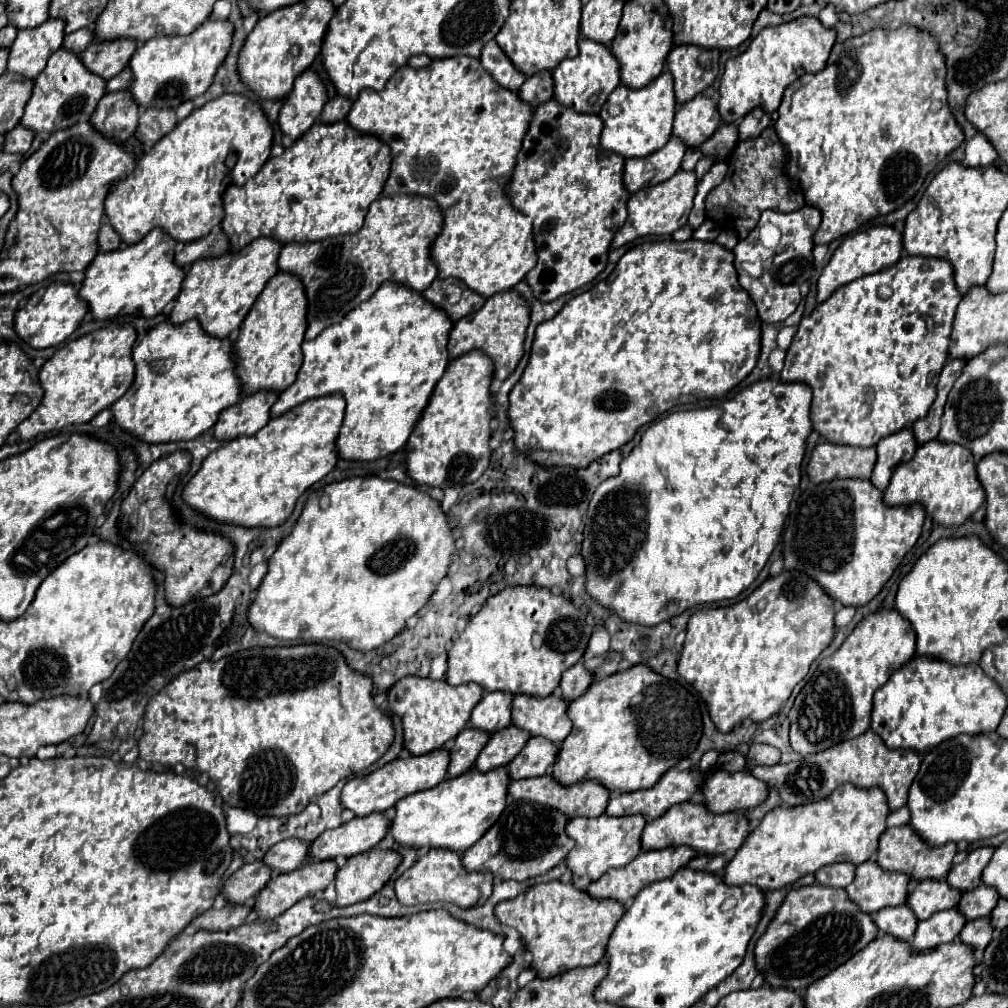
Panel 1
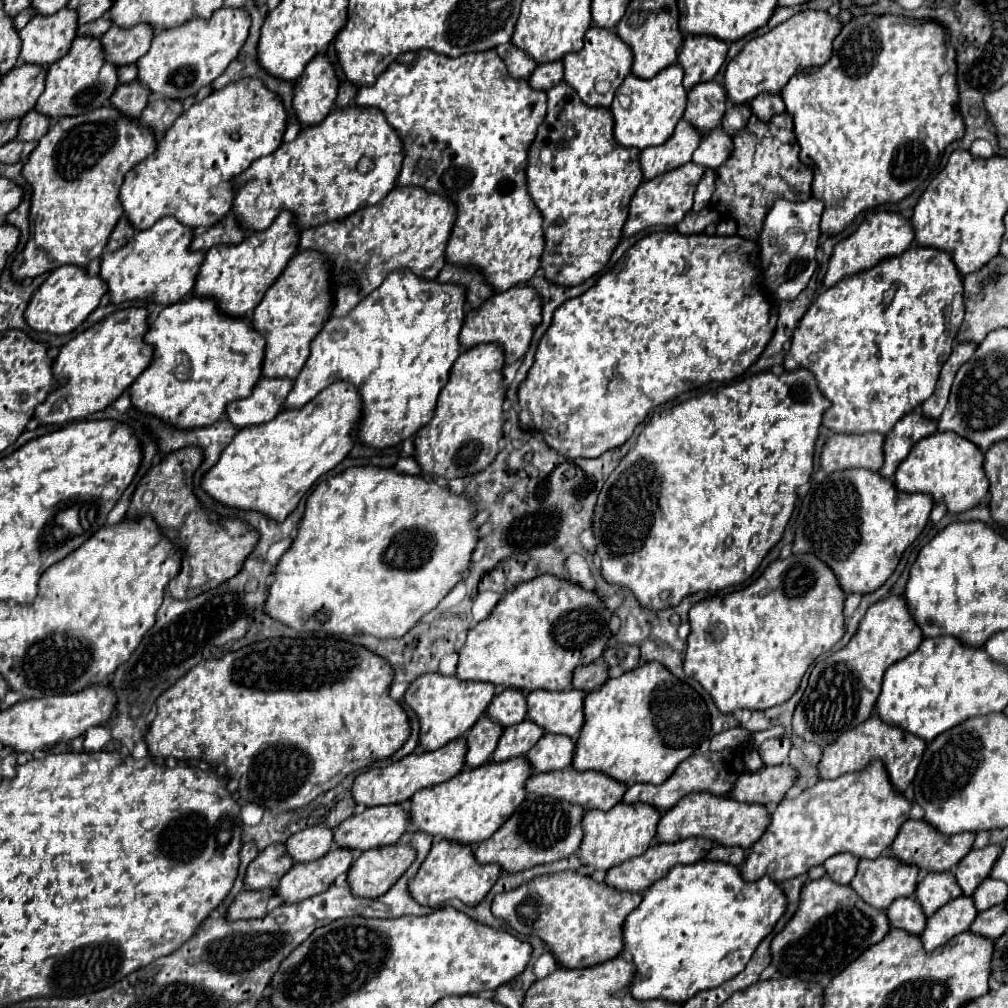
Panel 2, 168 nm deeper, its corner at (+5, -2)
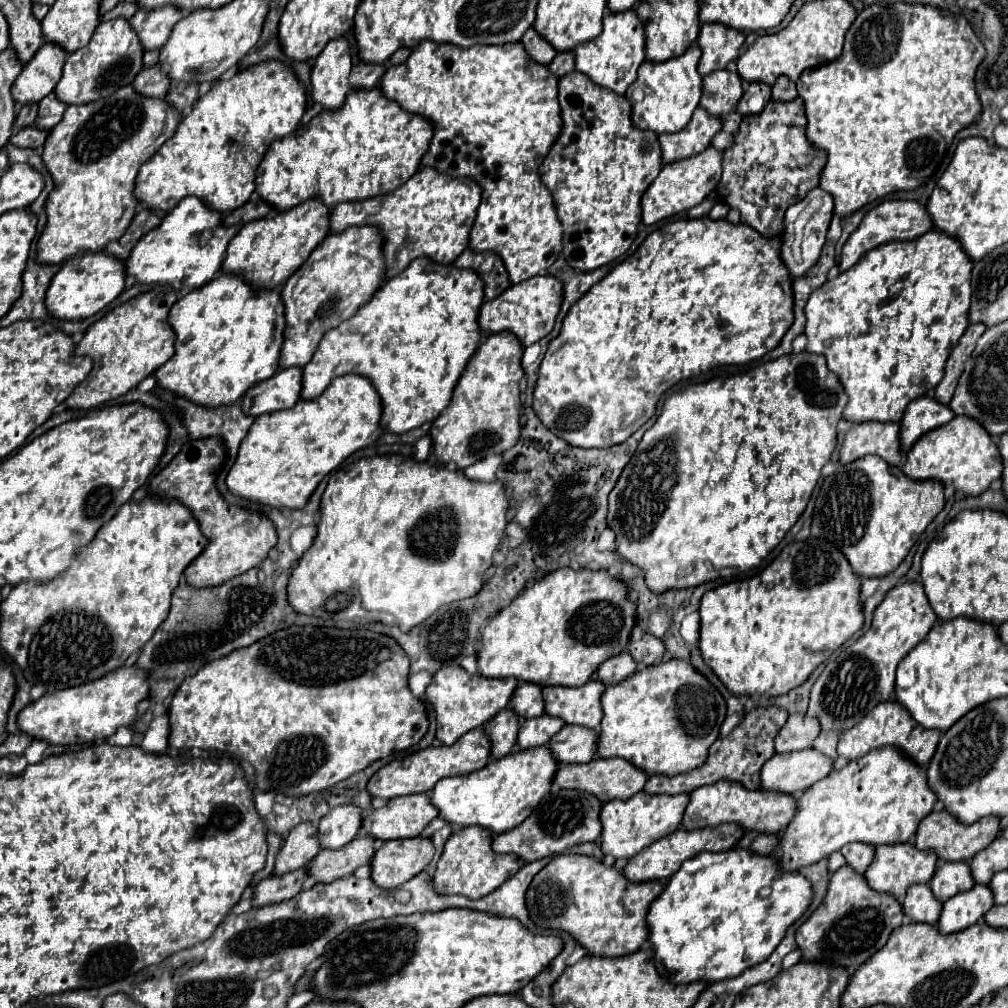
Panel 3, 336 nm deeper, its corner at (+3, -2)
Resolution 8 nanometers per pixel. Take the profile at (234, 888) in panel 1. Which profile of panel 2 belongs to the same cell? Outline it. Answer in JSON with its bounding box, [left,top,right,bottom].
[243,845,293,891]

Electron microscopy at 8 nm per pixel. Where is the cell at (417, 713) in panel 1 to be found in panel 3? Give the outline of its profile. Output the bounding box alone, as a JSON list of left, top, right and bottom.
[427,667,517,745]

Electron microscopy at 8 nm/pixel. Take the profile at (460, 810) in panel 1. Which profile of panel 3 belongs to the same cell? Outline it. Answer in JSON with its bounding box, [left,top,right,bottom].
[431,745,557,833]

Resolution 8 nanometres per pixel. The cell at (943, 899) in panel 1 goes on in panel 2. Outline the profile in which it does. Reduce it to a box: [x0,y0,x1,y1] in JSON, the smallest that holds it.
[915,873,961,917]

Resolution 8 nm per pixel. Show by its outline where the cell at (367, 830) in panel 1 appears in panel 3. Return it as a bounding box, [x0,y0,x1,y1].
[361,793,439,839]

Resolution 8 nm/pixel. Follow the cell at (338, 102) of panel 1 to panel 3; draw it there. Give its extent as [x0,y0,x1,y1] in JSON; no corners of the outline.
[351,63,387,89]

